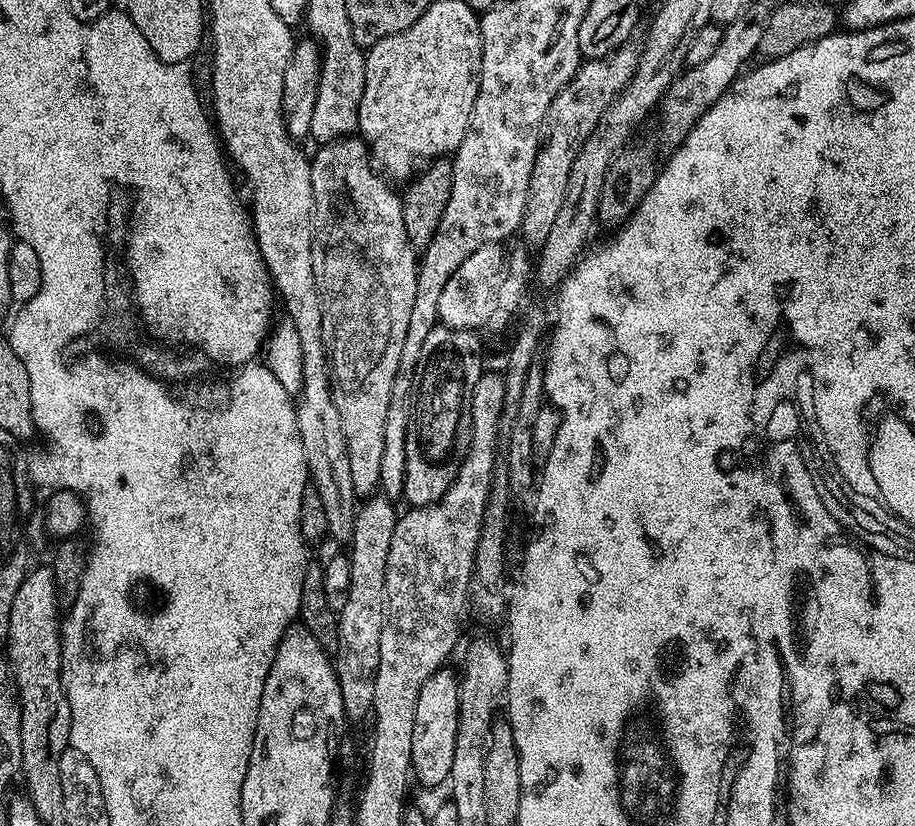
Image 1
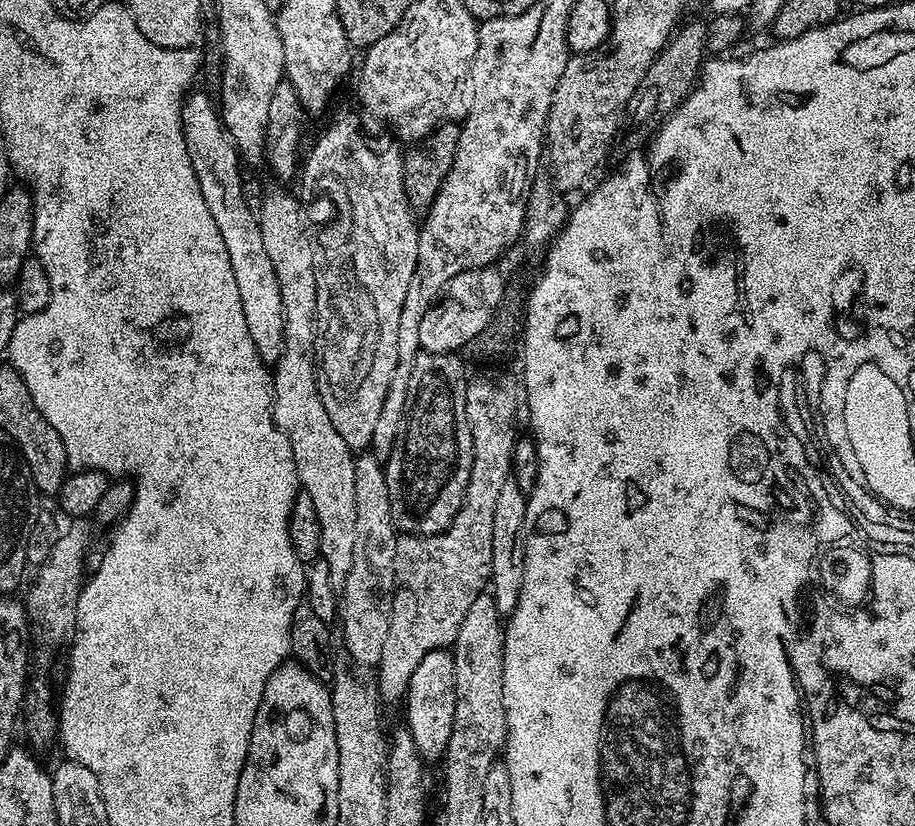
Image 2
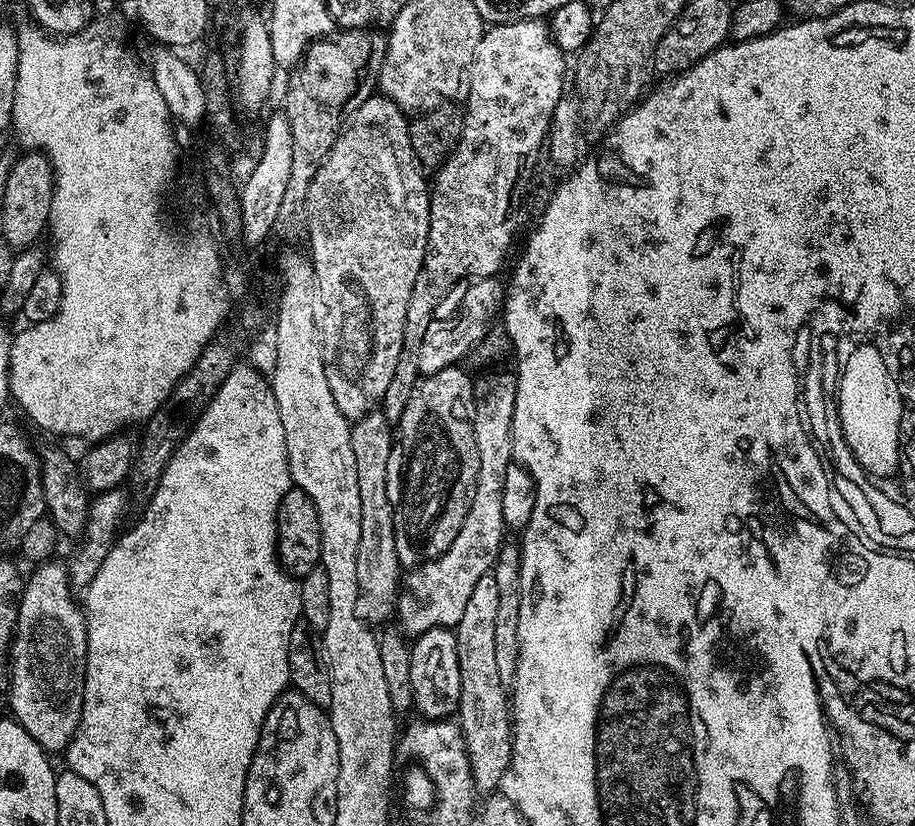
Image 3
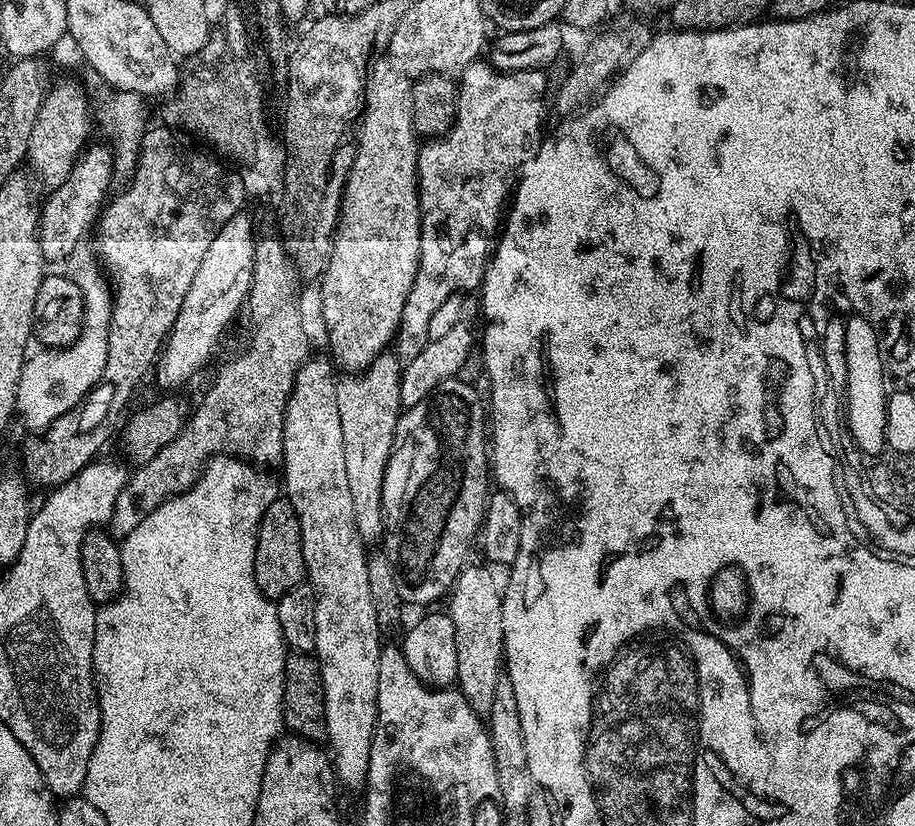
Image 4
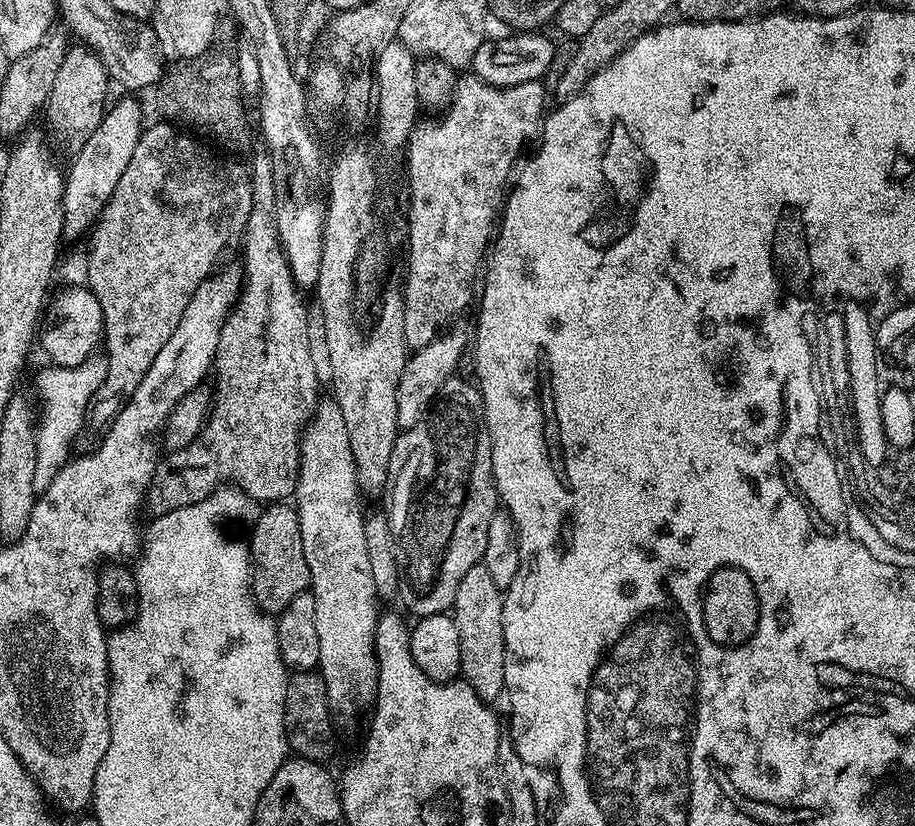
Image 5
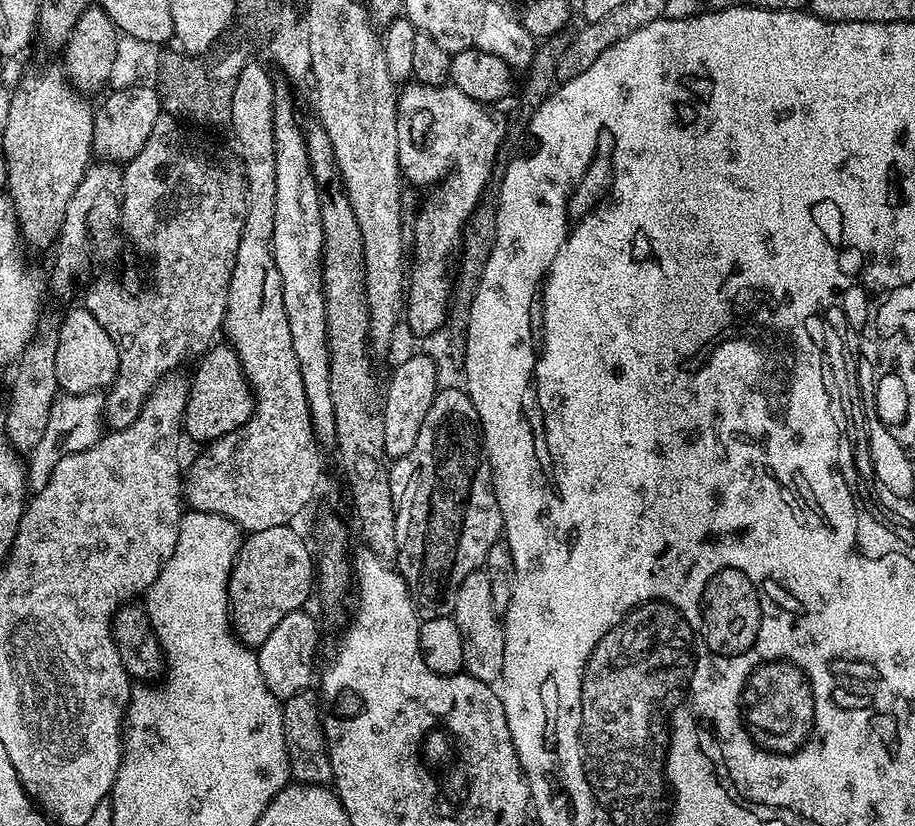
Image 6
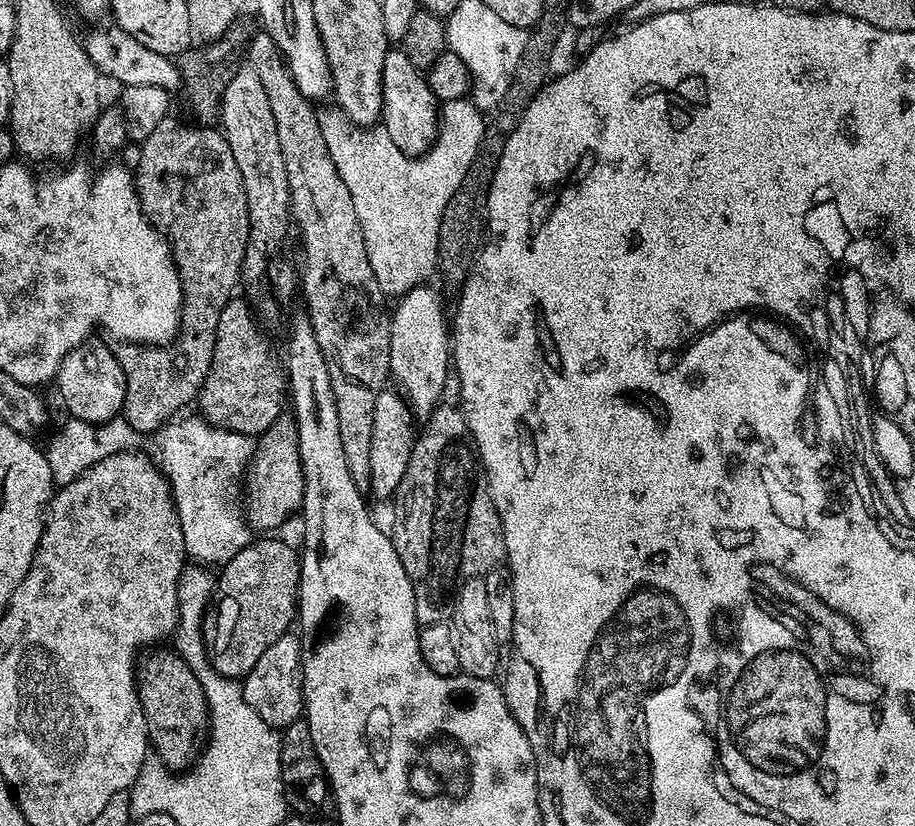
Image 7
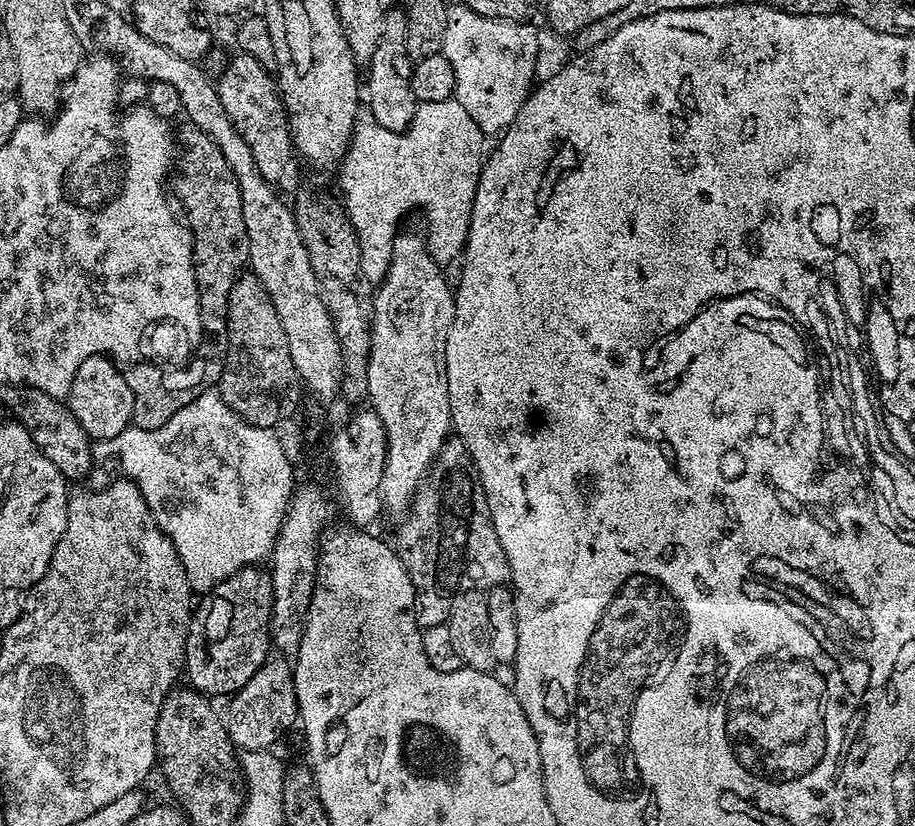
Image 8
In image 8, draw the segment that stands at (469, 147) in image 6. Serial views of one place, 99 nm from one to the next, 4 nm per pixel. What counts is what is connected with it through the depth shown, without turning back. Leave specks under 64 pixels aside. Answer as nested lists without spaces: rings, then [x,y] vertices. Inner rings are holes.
[[[389,11],[384,17],[384,33],[382,38],[378,38],[378,47],[374,50],[371,59],[368,60],[366,71],[368,71],[368,80],[366,76],[366,107],[379,125],[384,126],[388,131],[404,132],[408,123],[414,118],[418,102],[412,93],[412,66],[414,61],[408,57],[406,50],[406,22],[407,15],[403,11]]]

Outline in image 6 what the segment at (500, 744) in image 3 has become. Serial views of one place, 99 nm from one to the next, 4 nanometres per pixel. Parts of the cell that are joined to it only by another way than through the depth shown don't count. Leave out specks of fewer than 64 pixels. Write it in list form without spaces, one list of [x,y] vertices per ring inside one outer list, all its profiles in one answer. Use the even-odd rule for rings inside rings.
[[[477,570],[462,578],[451,617],[458,626],[458,634],[462,634],[463,671],[479,680],[499,681],[504,665],[504,626],[494,610],[494,602],[490,602],[490,578],[487,571]]]

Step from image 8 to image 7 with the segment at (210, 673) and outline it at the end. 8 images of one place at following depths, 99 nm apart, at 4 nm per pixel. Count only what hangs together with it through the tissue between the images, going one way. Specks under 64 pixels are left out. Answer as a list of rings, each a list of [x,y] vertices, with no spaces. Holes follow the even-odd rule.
[[[256,538],[252,543],[247,544],[242,550],[238,550],[238,554],[234,554],[234,558],[230,558],[228,564],[223,565],[219,569],[219,574],[215,577],[214,589],[214,608],[216,604],[216,617],[212,620],[212,638],[210,634],[210,647],[207,649],[208,659],[210,659],[214,670],[223,676],[231,676],[233,678],[244,678],[247,676],[255,665],[258,663],[258,658],[261,658],[278,638],[282,638],[284,633],[293,627],[294,621],[298,616],[298,597],[300,595],[300,552],[297,549],[292,549],[284,540],[268,540],[272,538]]]

